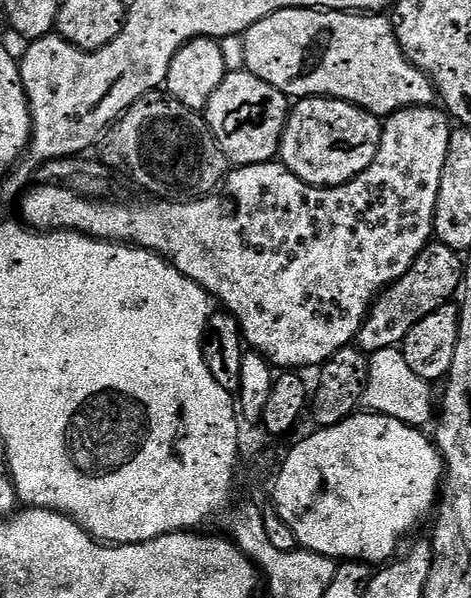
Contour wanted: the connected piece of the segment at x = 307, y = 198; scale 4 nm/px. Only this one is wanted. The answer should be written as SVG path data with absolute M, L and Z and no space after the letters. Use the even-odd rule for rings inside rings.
M410 106L398 110L395 114L386 115L383 122L381 148L377 148L377 156L365 172L361 172L353 180L340 186L310 186L305 184L293 172L284 168L282 162L272 160L261 164L249 164L232 169L228 173L222 187L205 198L196 198L194 202L177 202L174 200L151 200L155 202L110 202L107 196L88 196L70 186L62 184L32 185L18 199L19 214L22 225L36 232L54 232L56 230L74 230L76 234L84 234L90 238L99 238L102 242L118 242L138 246L141 250L152 250L160 258L170 262L177 272L181 272L189 280L193 280L207 291L208 295L220 298L224 302L226 313L233 315L239 322L246 345L258 352L271 363L272 367L282 368L287 372L303 372L306 366L322 367L341 348L352 345L371 305L387 287L405 272L417 260L417 256L432 241L435 229L435 209L437 208L437 188L441 188L441 172L445 169L445 152L449 152L449 140L453 129L452 119L446 109L430 106Z

